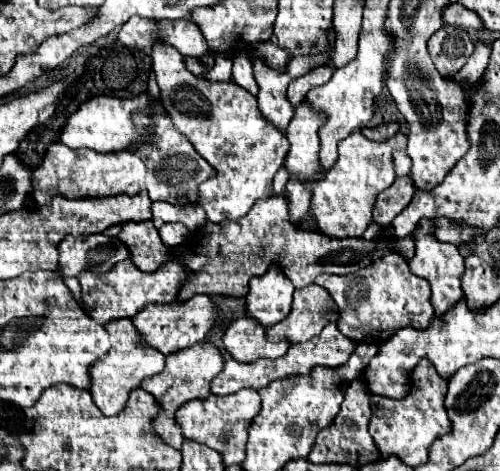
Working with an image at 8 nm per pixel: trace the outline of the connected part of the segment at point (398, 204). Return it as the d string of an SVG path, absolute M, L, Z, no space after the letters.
M412 175L396 177L390 189L380 193L374 207L374 221L382 227L388 227L392 219L412 201L416 193L416 185L412 185Z

